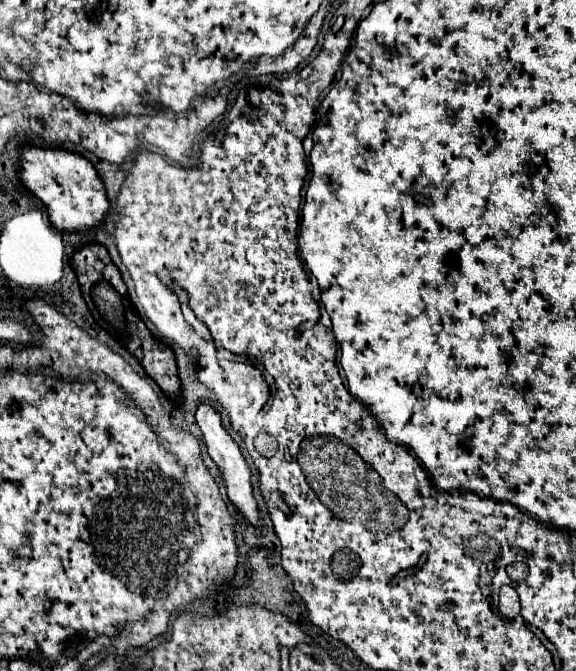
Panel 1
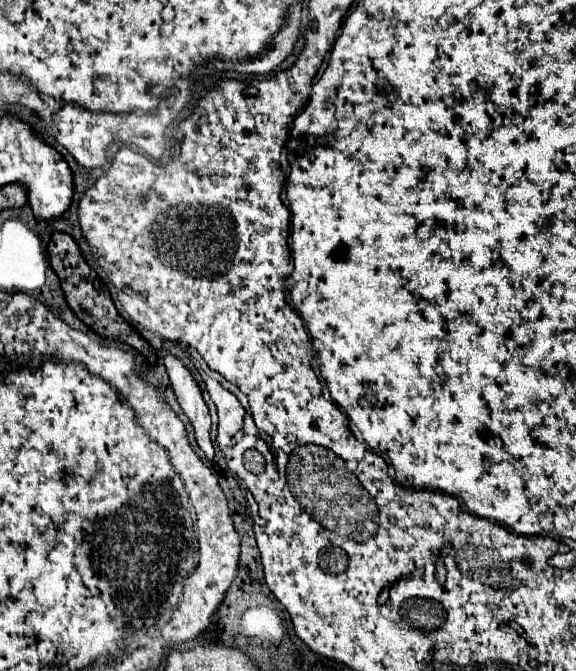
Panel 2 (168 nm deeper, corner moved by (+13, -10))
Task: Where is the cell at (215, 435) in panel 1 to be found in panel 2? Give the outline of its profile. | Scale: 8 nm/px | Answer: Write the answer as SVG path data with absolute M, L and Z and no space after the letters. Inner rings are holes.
M163 351L163 361L165 361L165 367L167 367L171 387L177 395L177 401L183 407L185 415L189 417L189 421L195 429L197 445L201 447L205 457L209 461L213 461L215 459L215 449L213 449L213 443L211 443L211 437L209 437L211 417L209 417L209 409L203 401L201 389L199 389L195 377L191 375L191 371L177 357L173 357L169 351Z

